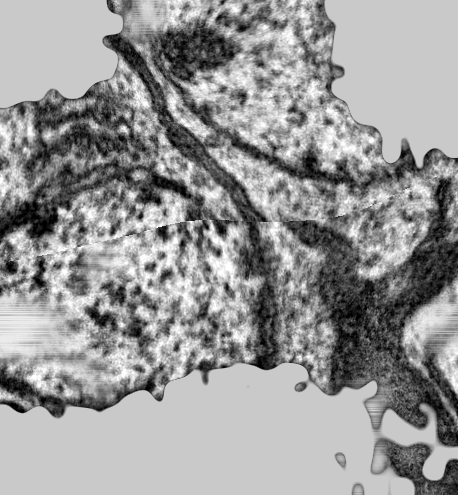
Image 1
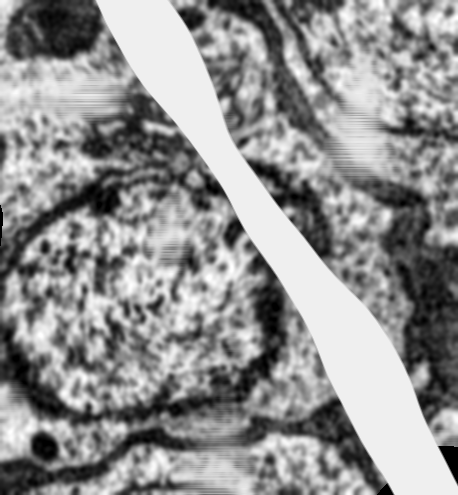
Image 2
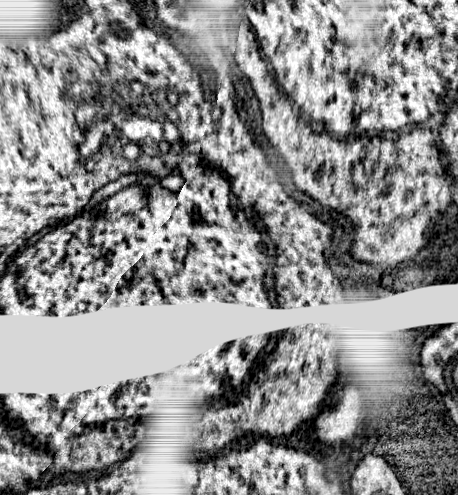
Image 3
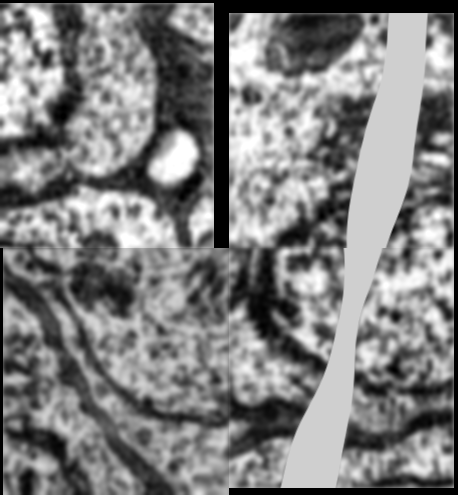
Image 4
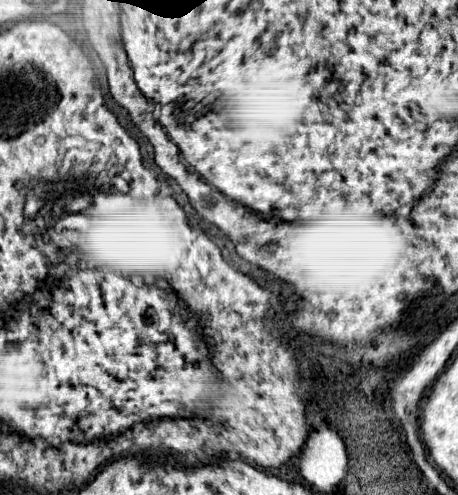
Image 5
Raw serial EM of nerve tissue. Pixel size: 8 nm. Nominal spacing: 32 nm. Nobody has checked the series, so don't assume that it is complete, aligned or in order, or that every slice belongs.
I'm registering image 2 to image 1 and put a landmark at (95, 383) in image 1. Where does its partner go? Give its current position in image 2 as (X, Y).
(118, 395)

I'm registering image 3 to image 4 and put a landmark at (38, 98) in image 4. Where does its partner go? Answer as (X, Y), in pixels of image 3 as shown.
(232, 350)

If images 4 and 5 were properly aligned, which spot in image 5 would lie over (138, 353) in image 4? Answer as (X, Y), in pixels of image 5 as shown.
(257, 160)

